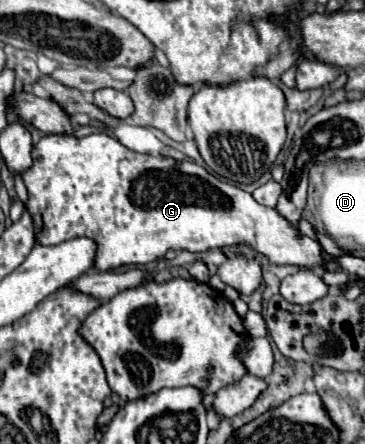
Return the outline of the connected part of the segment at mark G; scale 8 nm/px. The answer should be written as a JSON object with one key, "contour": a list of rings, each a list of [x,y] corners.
{"contour":[[[100,132],[100,134],[88,134],[88,136],[82,136],[82,138],[76,138],[76,136],[58,136],[58,134],[46,134],[40,138],[40,142],[32,148],[32,166],[22,174],[24,176],[24,184],[28,188],[28,206],[26,210],[30,212],[32,216],[32,222],[34,222],[34,236],[36,236],[36,244],[44,244],[44,246],[56,246],[64,240],[72,240],[76,236],[84,236],[84,238],[90,238],[90,240],[96,240],[96,268],[98,272],[112,272],[120,266],[140,266],[140,264],[148,264],[148,262],[154,262],[158,258],[162,258],[166,254],[166,250],[188,250],[188,252],[204,252],[204,250],[210,250],[210,248],[224,248],[224,246],[232,246],[232,244],[248,244],[252,246],[254,250],[262,252],[272,264],[294,264],[294,266],[316,266],[322,262],[322,256],[320,256],[320,244],[306,238],[306,236],[300,236],[298,230],[294,230],[290,226],[290,222],[286,218],[282,218],[274,208],[268,208],[268,206],[262,206],[254,200],[254,196],[250,192],[244,192],[240,190],[238,186],[234,184],[228,184],[228,182],[222,182],[216,174],[208,172],[204,166],[198,166],[190,160],[184,160],[184,162],[178,162],[170,156],[150,156],[150,154],[140,154],[140,152],[134,152],[126,146],[122,146],[116,138],[108,136],[106,132]]]}

